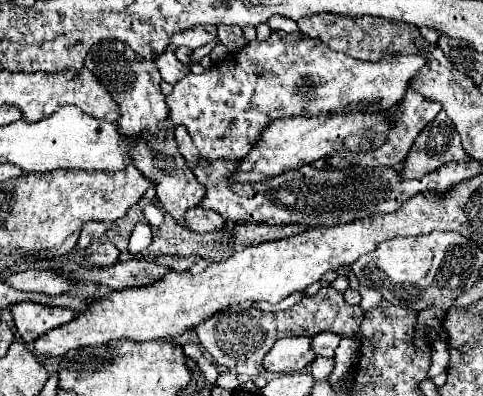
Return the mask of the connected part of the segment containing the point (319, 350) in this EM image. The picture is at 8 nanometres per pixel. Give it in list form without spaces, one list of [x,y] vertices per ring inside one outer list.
[[[318,334],[312,338],[312,350],[316,356],[326,356],[326,358],[334,358],[334,350],[340,342],[338,334]]]

